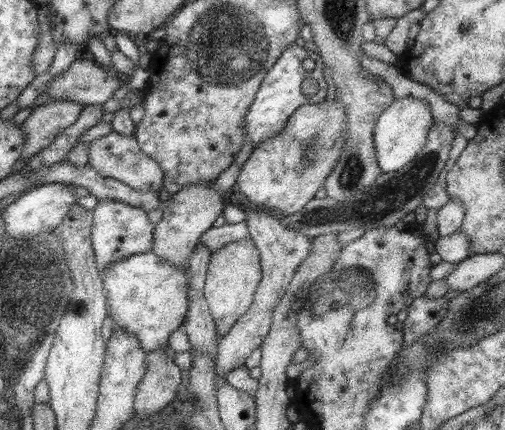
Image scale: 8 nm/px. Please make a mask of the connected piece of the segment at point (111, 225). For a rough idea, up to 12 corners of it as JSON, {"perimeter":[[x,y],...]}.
{"perimeter":[[97,199],[91,244],[99,275],[151,250],[147,211]]}

